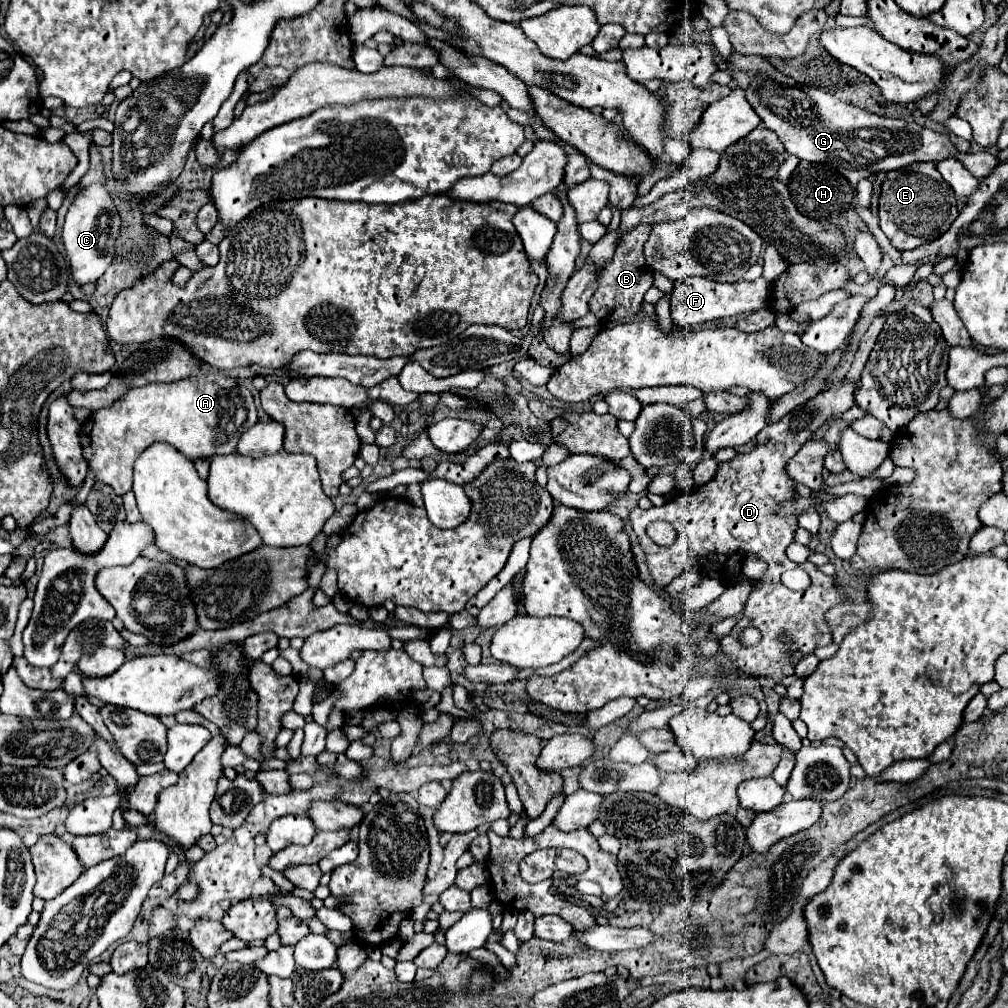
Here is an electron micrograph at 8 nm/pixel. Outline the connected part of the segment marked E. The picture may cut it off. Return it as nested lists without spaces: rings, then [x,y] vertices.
[[[913,163],[905,169],[889,171],[883,185],[881,185],[879,227],[897,251],[909,251],[909,249],[915,249],[919,245],[935,241],[937,237],[941,237],[949,229],[949,225],[955,221],[957,215],[959,215],[959,211],[957,211],[957,205],[955,205],[955,193],[949,187],[949,183],[943,181],[941,173],[937,171],[937,167],[933,163]]]

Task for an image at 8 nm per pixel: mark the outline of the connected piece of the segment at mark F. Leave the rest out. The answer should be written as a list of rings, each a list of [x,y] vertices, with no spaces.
[[[687,277],[683,283],[675,285],[671,293],[671,319],[675,327],[695,327],[707,321],[719,321],[733,315],[751,315],[753,311],[767,305],[771,295],[771,281],[759,277],[757,281],[739,281],[739,283],[717,283],[703,277]]]

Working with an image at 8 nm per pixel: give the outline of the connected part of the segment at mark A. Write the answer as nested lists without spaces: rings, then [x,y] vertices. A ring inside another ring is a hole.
[[[227,375],[213,377],[189,377],[173,383],[153,383],[141,389],[129,389],[125,397],[119,397],[111,407],[95,411],[81,427],[81,447],[89,471],[95,475],[95,483],[113,487],[117,495],[125,495],[133,485],[133,463],[149,445],[161,441],[173,445],[189,461],[211,459],[215,455],[229,455],[235,451],[239,437],[257,423],[257,409],[249,389],[239,385],[237,379]]]

